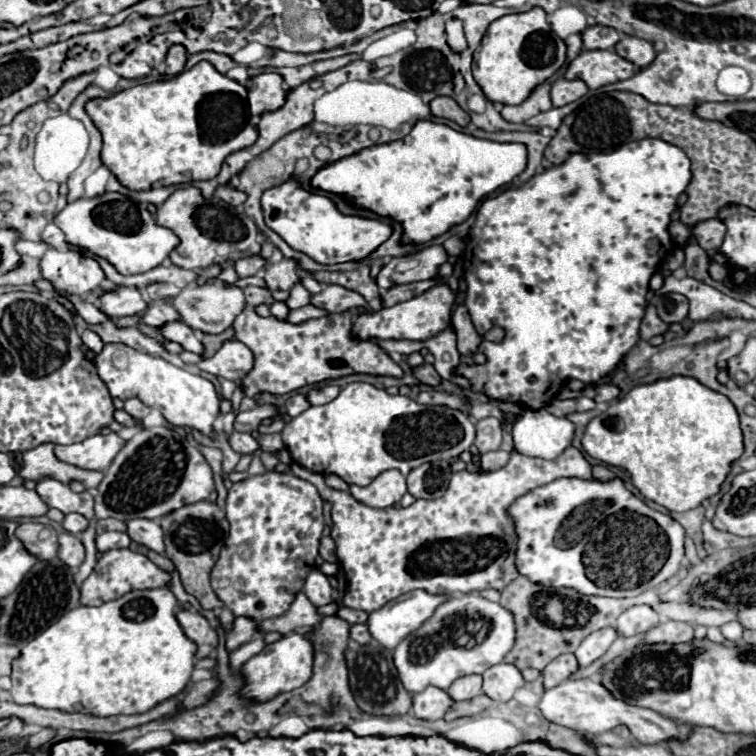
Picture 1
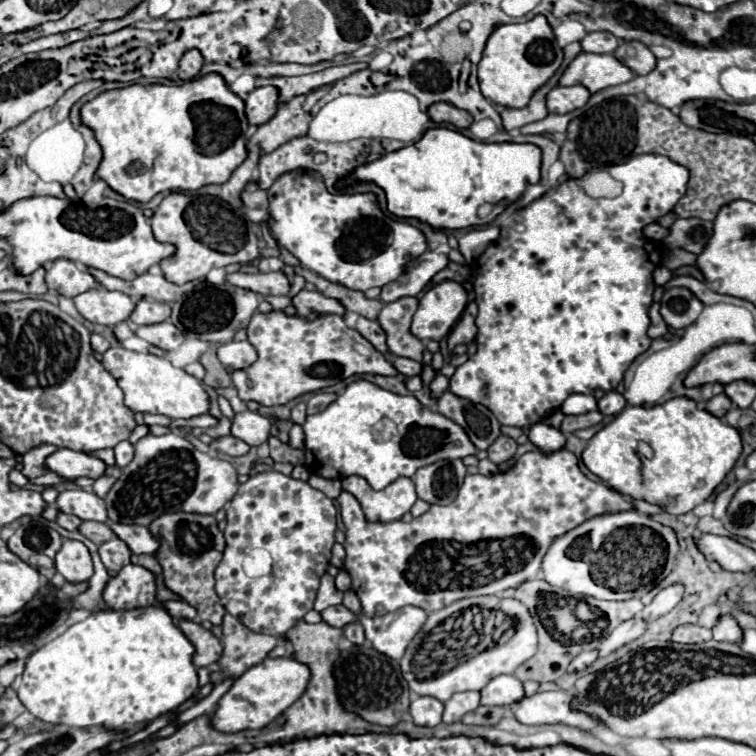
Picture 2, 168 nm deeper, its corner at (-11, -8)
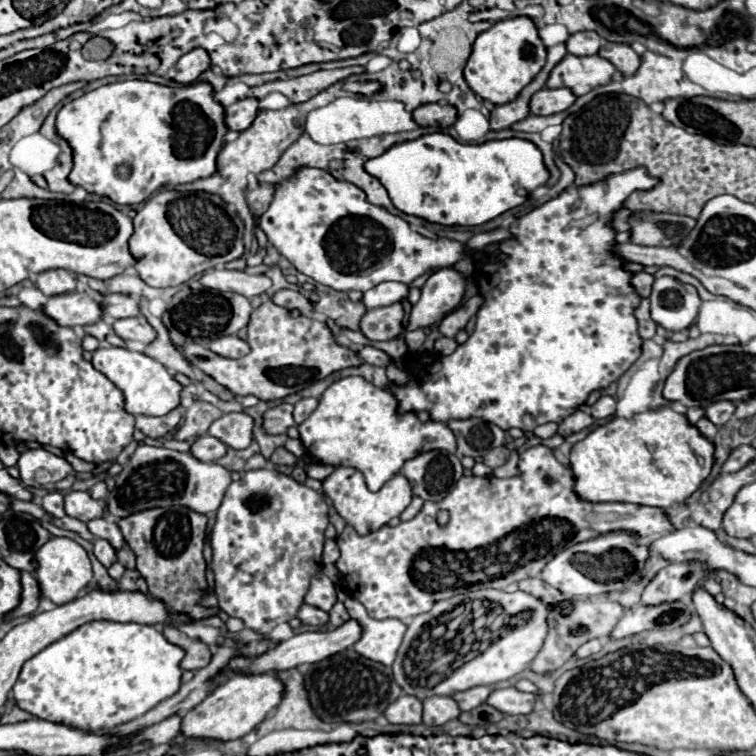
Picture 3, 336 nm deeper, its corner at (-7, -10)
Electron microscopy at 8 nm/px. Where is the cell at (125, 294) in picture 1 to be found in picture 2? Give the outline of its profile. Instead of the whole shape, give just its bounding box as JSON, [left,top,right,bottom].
[72,287,134,327]

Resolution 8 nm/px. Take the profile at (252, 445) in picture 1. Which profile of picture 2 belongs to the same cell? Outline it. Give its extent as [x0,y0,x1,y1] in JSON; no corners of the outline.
[210,435,250,457]

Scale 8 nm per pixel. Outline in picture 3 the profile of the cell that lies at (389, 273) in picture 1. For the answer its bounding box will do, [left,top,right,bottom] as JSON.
[362,283,408,309]

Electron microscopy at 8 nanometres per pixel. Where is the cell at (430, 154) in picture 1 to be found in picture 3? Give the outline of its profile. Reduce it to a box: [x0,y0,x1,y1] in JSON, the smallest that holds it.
[364,133,548,227]

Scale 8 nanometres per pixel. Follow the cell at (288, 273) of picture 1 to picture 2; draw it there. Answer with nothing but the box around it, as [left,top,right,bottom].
[226,271,290,295]

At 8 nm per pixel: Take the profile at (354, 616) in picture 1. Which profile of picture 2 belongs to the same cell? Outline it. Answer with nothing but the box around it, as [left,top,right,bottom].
[320,605,356,629]

